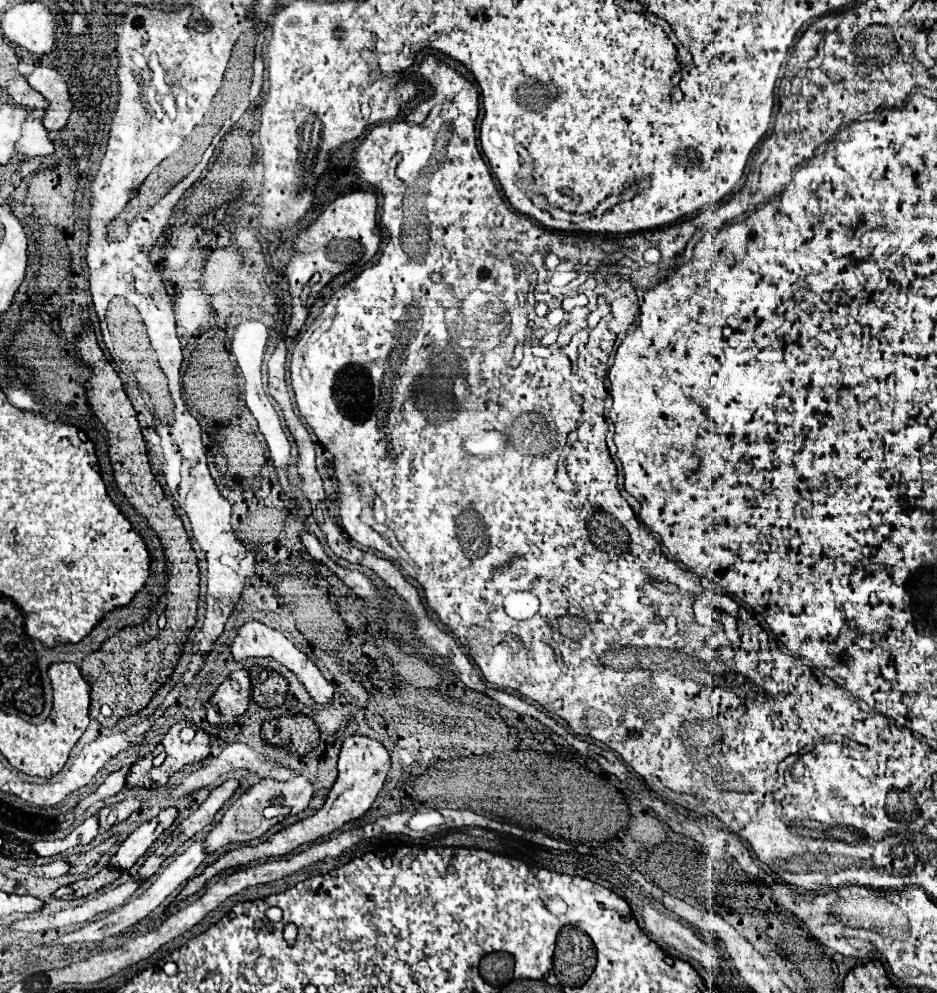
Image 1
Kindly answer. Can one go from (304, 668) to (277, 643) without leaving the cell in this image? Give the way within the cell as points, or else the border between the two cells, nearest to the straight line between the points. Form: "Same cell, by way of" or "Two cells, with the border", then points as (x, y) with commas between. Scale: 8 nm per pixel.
Same cell, by way of (291, 655)

